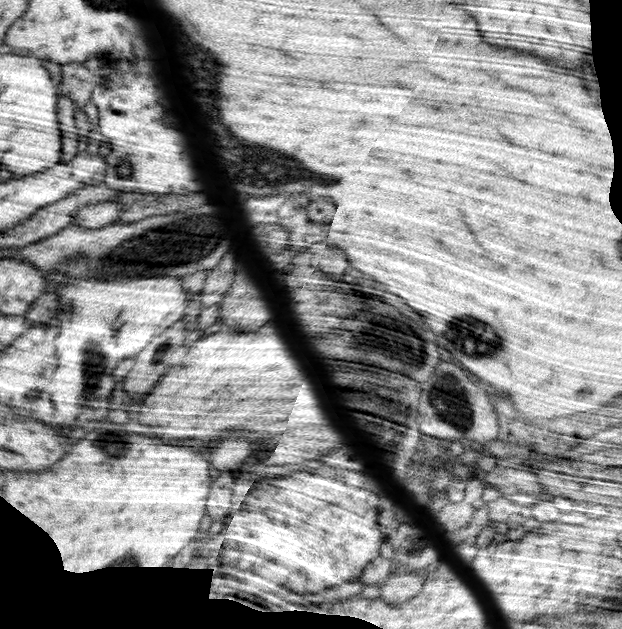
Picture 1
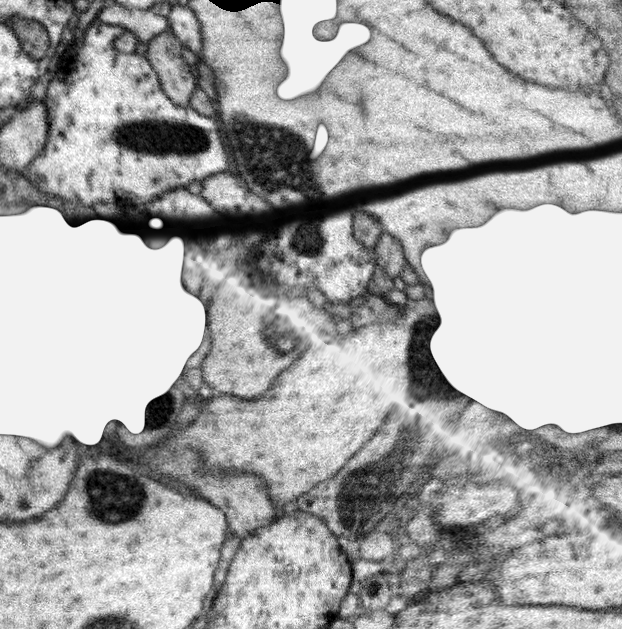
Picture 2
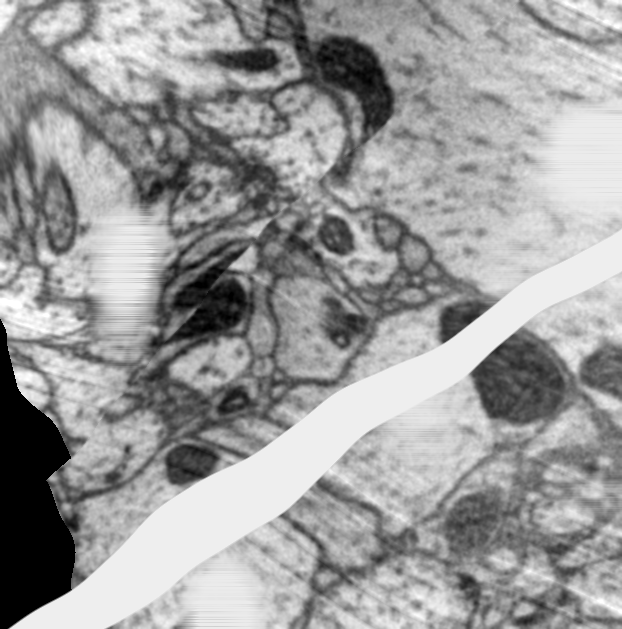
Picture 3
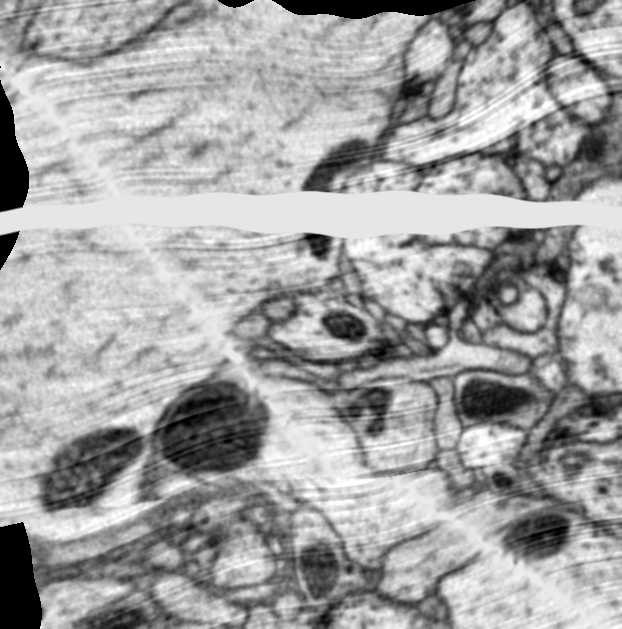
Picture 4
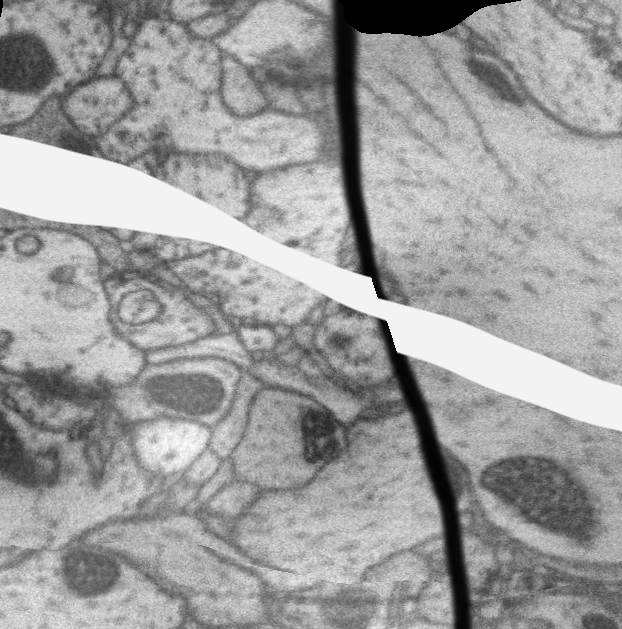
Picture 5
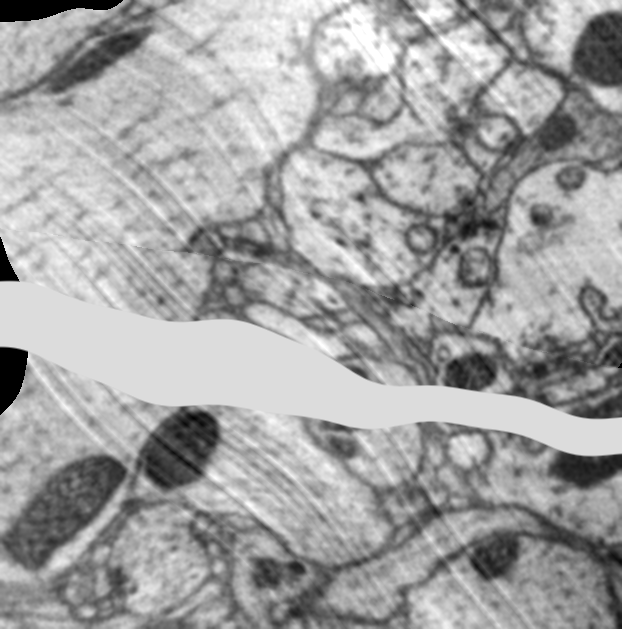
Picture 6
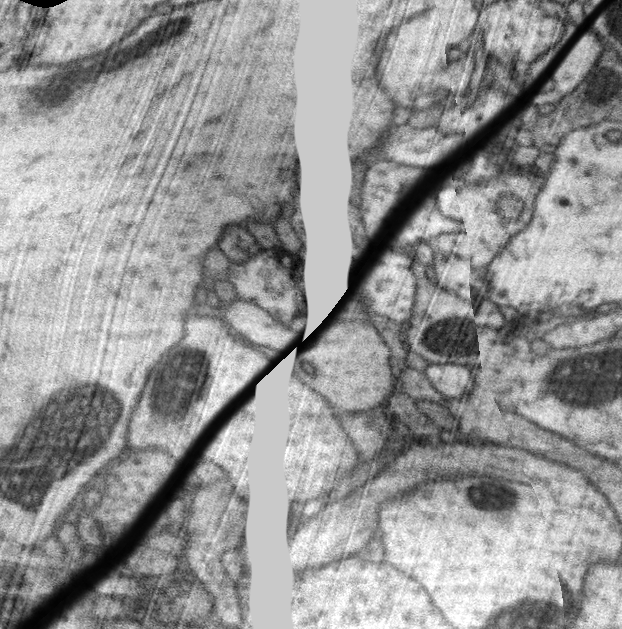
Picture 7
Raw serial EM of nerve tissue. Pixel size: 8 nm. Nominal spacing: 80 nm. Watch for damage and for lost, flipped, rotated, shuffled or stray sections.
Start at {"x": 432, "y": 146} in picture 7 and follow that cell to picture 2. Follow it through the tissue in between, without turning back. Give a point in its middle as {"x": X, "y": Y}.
{"x": 113, "y": 124}

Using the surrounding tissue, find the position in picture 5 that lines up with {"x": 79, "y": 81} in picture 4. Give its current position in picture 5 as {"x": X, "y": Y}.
{"x": 578, "y": 161}

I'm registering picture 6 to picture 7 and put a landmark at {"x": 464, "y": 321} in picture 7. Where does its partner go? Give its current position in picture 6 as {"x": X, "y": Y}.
{"x": 472, "y": 358}

